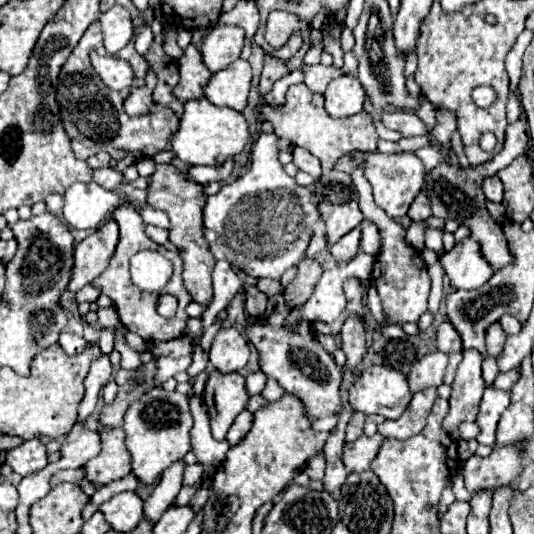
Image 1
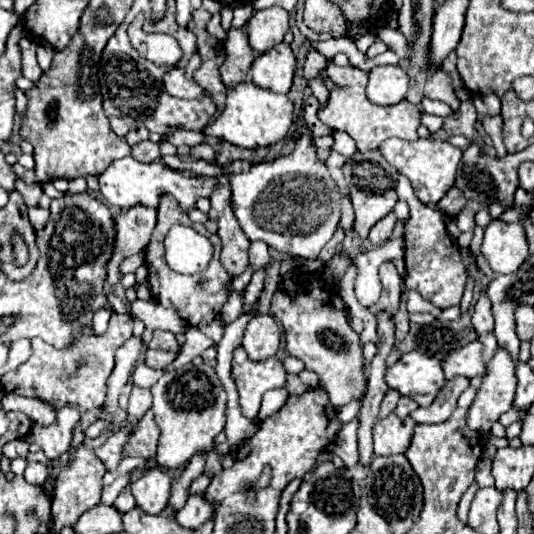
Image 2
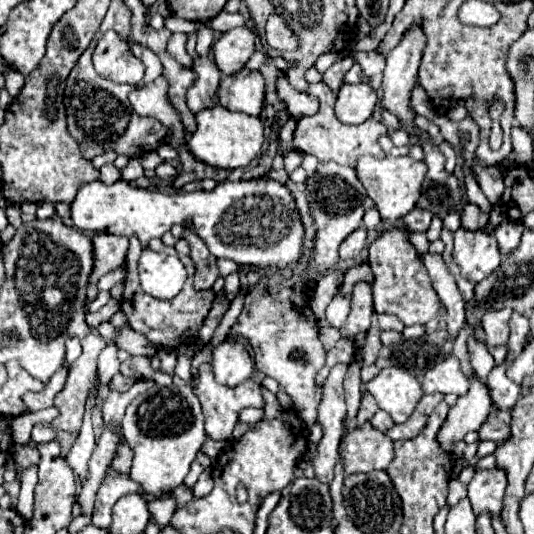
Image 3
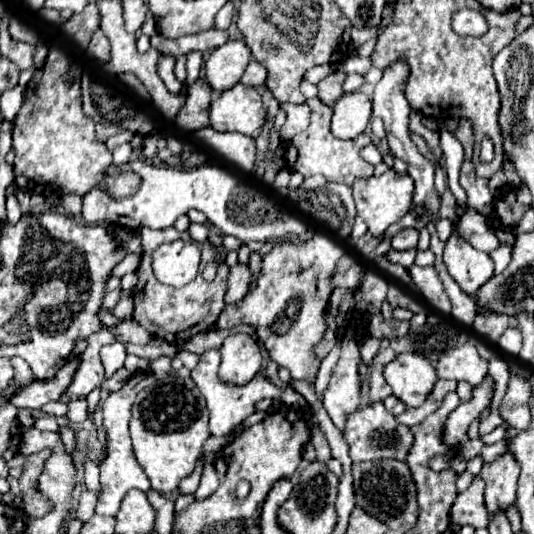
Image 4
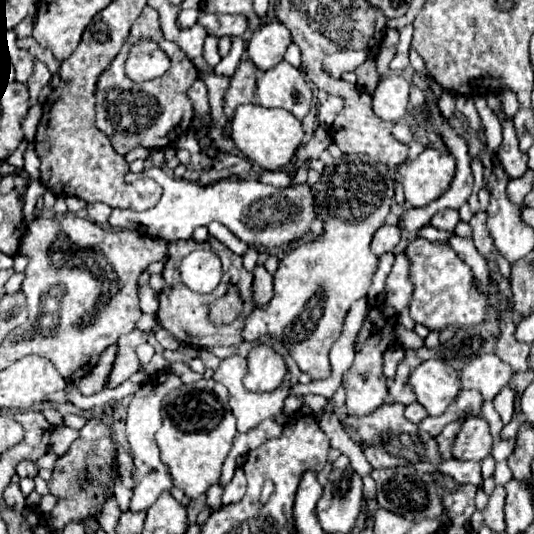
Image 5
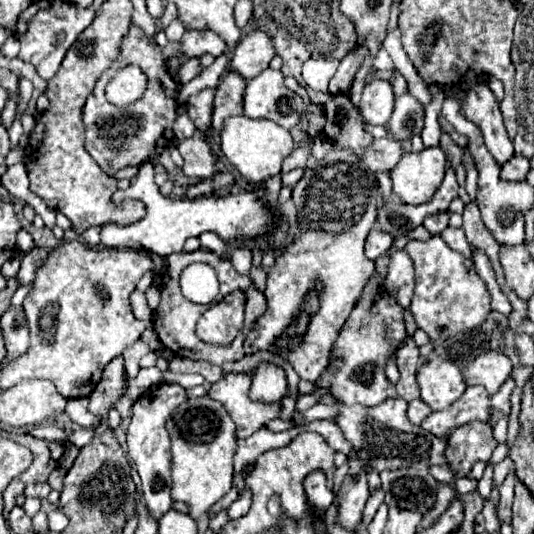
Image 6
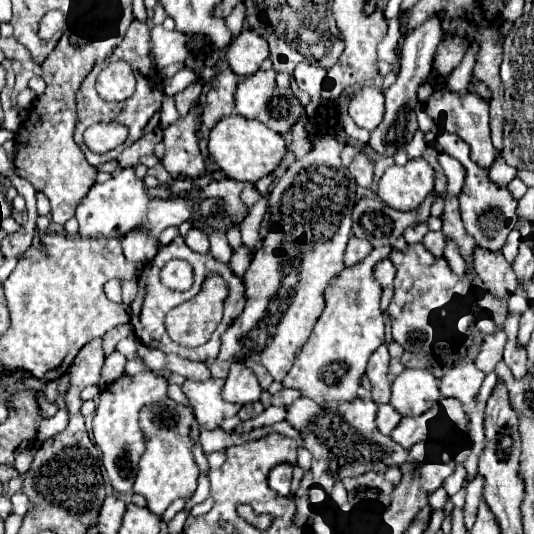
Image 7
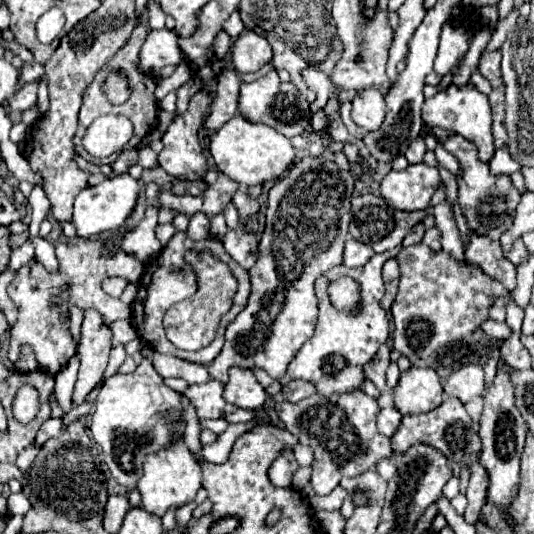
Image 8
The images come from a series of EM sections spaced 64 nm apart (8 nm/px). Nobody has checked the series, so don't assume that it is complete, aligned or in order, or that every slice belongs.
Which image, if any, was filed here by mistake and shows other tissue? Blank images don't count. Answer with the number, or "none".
none

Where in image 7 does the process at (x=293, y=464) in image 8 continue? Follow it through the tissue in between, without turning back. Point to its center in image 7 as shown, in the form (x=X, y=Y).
(x=280, y=481)

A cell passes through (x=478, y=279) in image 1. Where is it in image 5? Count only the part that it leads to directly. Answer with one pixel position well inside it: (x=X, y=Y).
(x=512, y=239)

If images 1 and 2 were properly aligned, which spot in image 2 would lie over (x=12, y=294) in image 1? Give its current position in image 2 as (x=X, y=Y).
(x=45, y=267)

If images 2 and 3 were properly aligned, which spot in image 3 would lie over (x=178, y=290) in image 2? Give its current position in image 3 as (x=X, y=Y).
(x=148, y=312)

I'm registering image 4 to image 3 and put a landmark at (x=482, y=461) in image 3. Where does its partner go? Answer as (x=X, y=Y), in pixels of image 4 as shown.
(x=495, y=442)

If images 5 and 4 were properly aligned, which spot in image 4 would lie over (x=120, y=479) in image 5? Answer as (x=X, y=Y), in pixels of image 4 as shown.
(x=93, y=478)

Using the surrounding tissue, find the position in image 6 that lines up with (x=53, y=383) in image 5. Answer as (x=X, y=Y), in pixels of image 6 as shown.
(x=54, y=404)

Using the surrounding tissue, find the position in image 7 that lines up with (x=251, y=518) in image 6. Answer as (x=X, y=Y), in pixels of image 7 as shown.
(x=213, y=514)

